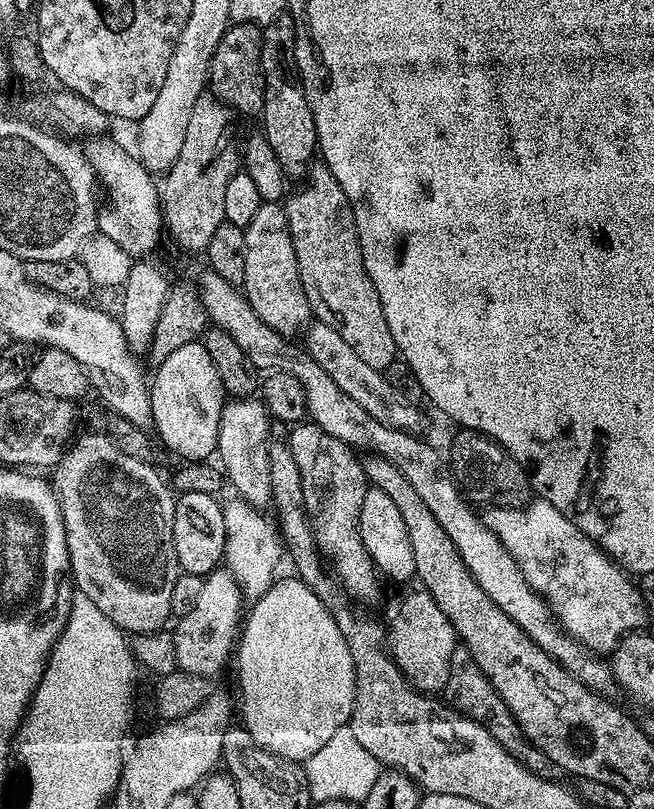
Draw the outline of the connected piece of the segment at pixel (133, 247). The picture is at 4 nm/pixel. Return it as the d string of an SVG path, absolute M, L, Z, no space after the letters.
M104 148L100 152L100 164L98 160L98 180L99 183L102 185L103 191L104 188L108 191L108 196L112 199L112 212L108 212L99 217L98 220L98 228L99 231L102 233L103 236L106 238L110 238L110 242L118 242L118 246L122 246L122 250L126 250L128 255L133 258L144 258L147 257L149 254L148 252L152 252L156 248L156 243L160 240L160 232L162 236L162 229L164 228L164 213L160 210L160 188L158 187L157 181L156 184L154 181L153 173L149 172L147 168L144 167L143 164L140 163L139 159L131 151L128 152L124 148Z

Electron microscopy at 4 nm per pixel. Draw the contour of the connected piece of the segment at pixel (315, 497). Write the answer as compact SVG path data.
M301 422L289 432L292 433L288 436L286 448L292 453L294 462L298 462L298 474L302 474L306 512L320 551L338 569L344 587L353 597L374 595L378 573L360 538L362 498L370 487L364 476L361 457L338 442L338 438L330 438L330 434L326 434L326 430L317 424Z

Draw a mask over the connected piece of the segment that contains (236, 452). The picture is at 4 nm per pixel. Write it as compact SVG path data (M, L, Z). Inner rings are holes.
M232 398L225 403L222 410L222 418L218 422L218 442L215 455L220 456L218 461L223 475L229 485L236 487L236 492L243 503L250 505L252 509L262 508L273 503L272 486L270 484L270 449L268 439L272 436L273 421L270 419L268 409L264 407L264 401L259 398Z

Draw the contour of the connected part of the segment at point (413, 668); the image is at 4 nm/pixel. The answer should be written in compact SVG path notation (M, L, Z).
M415 590L396 608L392 625L387 625L388 650L405 678L425 694L443 693L450 678L450 658L458 647L456 627L442 614L430 593Z

